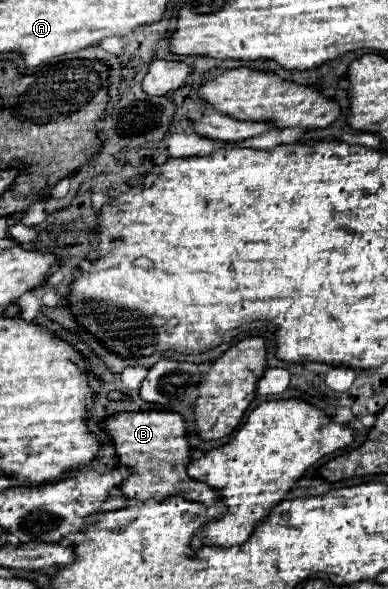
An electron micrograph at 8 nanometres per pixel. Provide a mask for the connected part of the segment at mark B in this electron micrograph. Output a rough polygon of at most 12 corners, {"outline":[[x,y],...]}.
{"outline":[[170,410],[110,416],[104,428],[128,498],[220,492],[190,478],[184,418]]}

